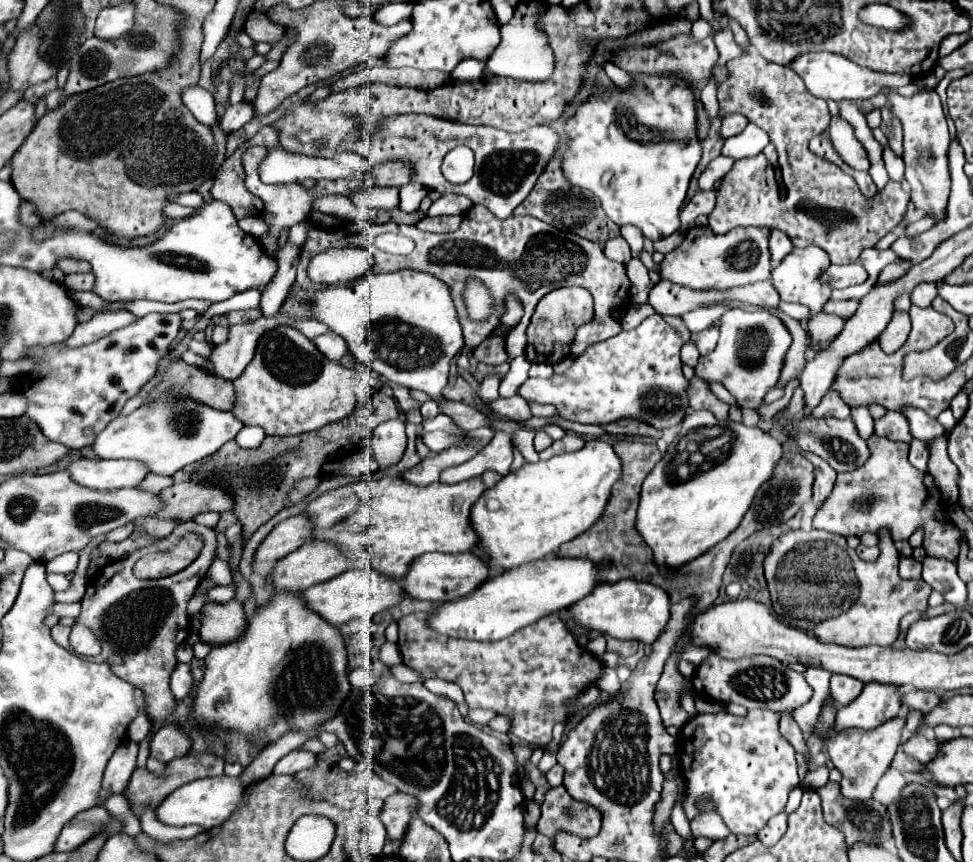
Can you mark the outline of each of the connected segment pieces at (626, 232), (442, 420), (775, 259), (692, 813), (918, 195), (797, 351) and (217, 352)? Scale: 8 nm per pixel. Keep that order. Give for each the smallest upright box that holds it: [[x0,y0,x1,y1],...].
[[621,226,643,258],[421,414,453,430],[769,232,793,264],[677,710,799,834],[881,88,951,222],[773,312,809,386],[209,300,299,380]]

